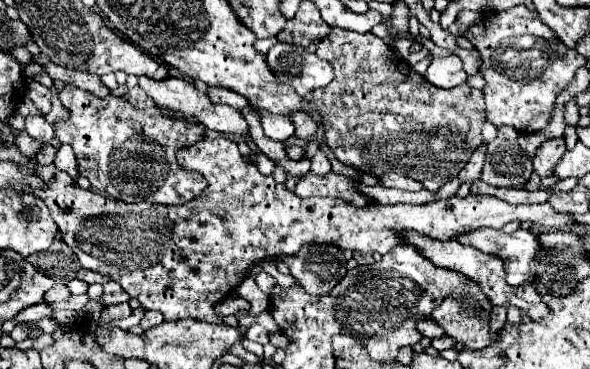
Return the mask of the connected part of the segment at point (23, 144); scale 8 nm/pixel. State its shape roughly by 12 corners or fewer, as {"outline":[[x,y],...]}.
{"outline":[[26,131],[18,133],[18,149],[24,157],[34,159],[42,143]]}

